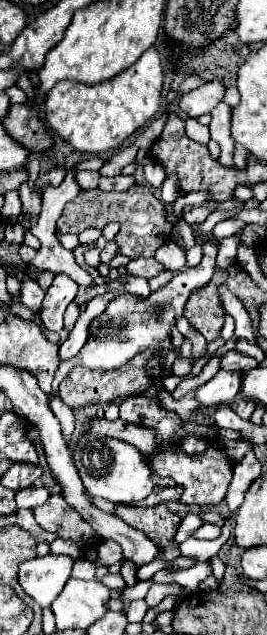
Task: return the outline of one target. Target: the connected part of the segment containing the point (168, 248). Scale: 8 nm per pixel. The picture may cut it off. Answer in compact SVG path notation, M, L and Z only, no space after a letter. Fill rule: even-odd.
M172 241L163 244L154 258L168 270L178 271L186 265L185 253Z

